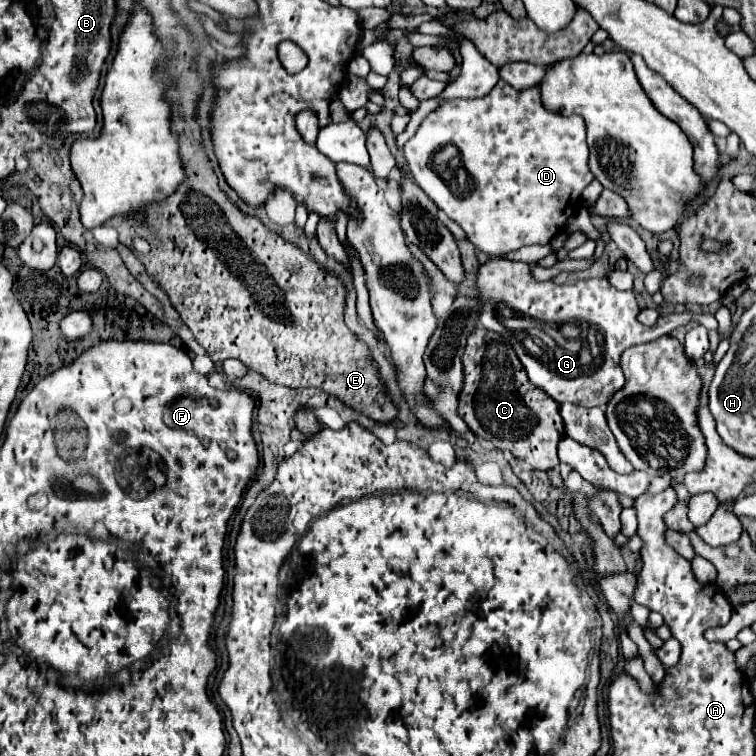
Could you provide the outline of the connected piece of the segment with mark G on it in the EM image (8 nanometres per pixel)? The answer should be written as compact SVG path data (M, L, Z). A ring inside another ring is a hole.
M494 257L480 267L476 287L484 301L480 323L512 343L532 385L558 403L568 401L582 407L602 407L626 383L620 369L624 349L654 341L692 321L704 325L708 331L718 329L714 315L690 311L662 315L654 327L646 327L638 321L640 307L634 293L618 291L608 279L584 279L574 285L538 283L526 263L504 257Z

